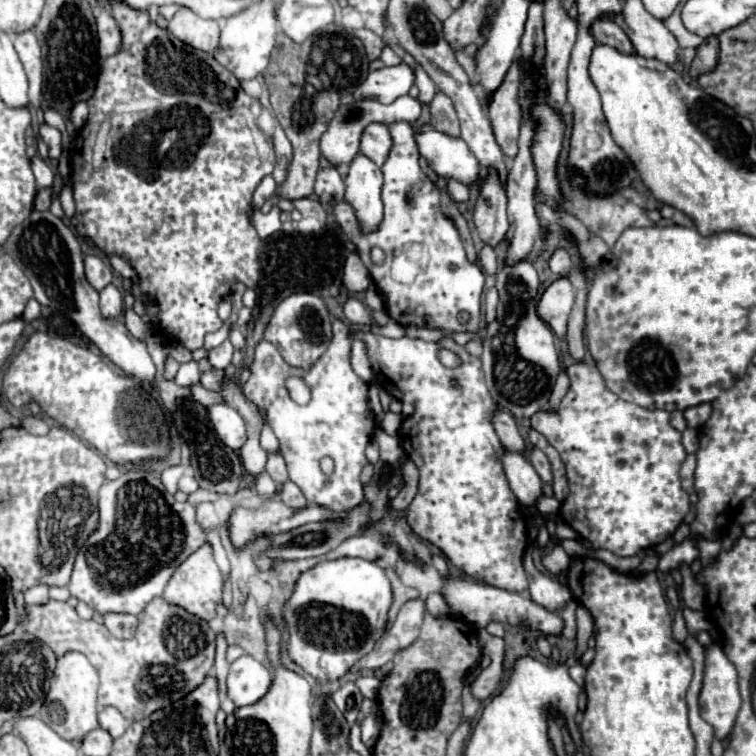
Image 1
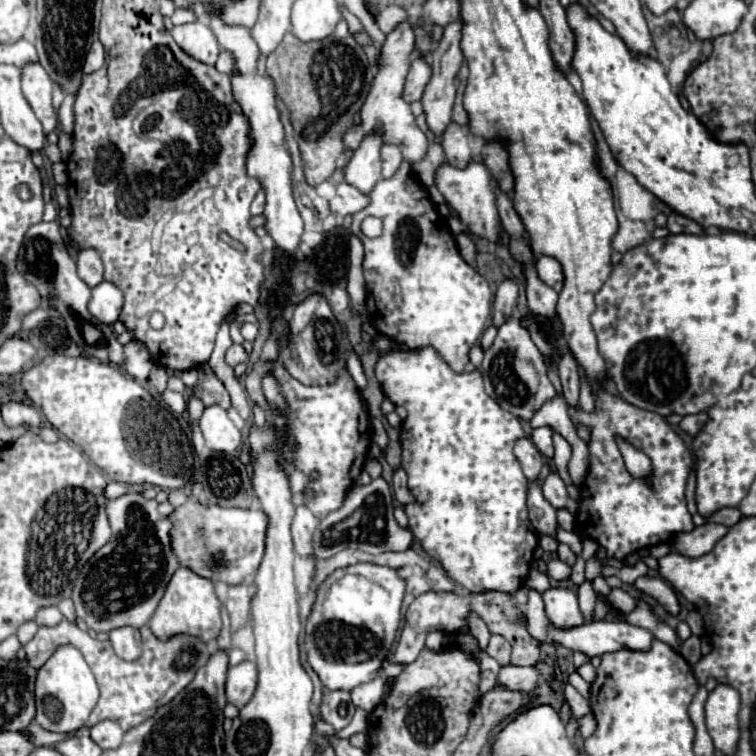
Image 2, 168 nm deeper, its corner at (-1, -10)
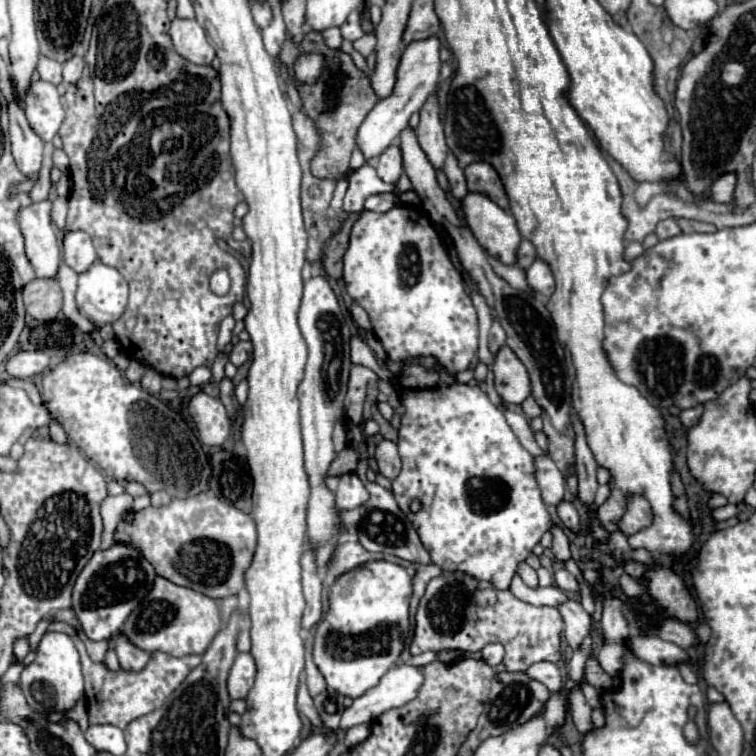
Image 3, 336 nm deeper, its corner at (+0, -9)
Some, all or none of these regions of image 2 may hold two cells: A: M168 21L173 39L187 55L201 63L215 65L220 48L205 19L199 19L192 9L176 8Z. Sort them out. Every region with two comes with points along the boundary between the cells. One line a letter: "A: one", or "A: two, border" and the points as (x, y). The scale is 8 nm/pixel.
A: two, border (198, 19), (184, 23), (171, 26)

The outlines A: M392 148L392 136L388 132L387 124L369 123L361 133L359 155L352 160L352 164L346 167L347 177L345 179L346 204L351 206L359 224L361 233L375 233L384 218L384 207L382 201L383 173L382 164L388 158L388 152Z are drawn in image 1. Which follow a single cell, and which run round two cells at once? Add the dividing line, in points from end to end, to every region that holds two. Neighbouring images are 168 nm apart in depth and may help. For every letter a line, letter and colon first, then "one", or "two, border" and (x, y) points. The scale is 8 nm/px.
A: two, border (359, 154), (363, 154), (380, 167)

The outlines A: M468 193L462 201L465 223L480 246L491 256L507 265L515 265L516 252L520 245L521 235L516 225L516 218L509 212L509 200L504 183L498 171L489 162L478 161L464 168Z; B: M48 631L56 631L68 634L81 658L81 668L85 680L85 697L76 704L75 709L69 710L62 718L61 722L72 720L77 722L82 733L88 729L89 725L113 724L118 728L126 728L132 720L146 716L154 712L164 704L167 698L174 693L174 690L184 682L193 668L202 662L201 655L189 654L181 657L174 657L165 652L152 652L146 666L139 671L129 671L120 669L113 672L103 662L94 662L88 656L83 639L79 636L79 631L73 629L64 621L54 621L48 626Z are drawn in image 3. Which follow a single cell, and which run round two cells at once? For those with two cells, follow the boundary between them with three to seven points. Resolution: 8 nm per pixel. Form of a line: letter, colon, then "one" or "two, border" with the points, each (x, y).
A: two, border (469, 191), (485, 193), (498, 205), (508, 209)
B: two, border (85, 697), (84, 703), (89, 724)

